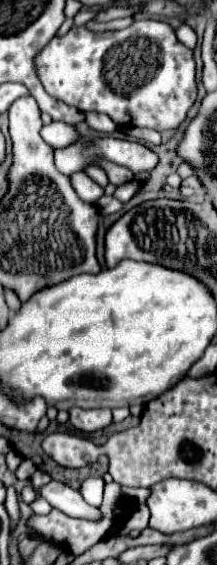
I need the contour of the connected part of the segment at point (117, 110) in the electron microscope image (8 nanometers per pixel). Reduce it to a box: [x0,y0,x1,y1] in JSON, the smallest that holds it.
[37,19,197,131]

